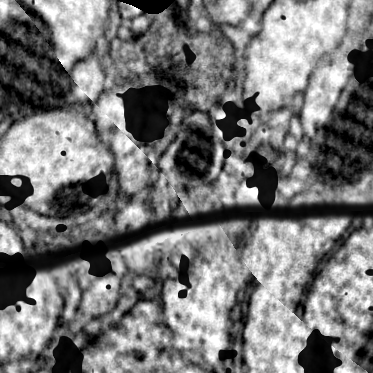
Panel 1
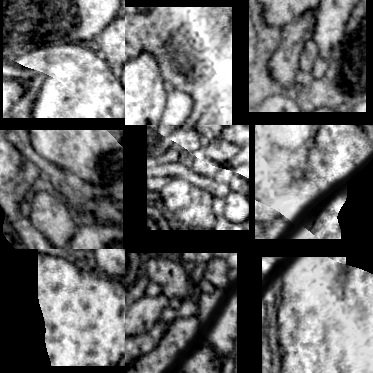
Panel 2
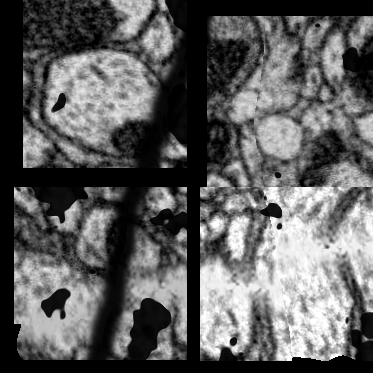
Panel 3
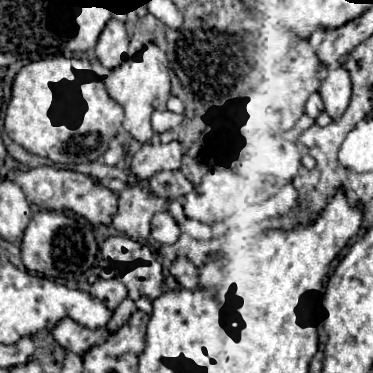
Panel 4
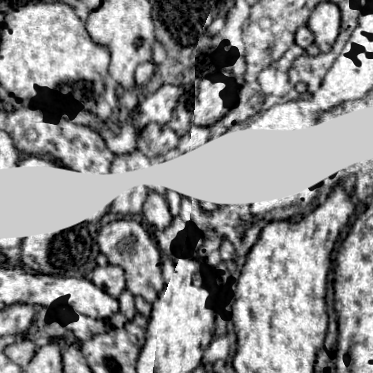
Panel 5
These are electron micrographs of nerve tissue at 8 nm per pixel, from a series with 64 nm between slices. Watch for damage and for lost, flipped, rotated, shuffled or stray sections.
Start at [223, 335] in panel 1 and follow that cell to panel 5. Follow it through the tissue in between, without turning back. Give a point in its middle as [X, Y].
[183, 326]

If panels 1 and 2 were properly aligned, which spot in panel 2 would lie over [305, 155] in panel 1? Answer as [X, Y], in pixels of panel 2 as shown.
[323, 69]

